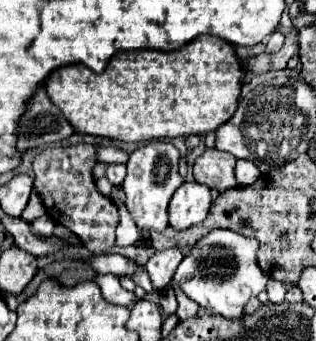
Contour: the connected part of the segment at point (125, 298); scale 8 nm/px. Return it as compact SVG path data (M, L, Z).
M99 274L93 278L93 282L99 286L103 298L109 302L109 304L117 304L117 306L131 306L133 300L135 300L135 294L133 292L127 292L121 288L119 284L119 278L113 276L113 274Z

